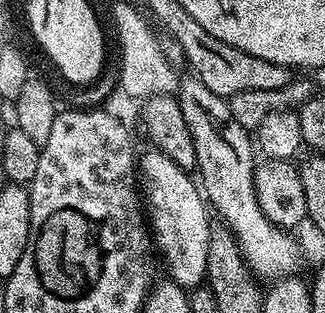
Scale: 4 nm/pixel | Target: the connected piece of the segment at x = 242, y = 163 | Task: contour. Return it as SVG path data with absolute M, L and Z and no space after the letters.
M185 76L179 81L178 99L182 118L186 118L186 126L190 126L190 138L194 138L195 171L200 172L198 180L207 203L214 209L215 215L217 212L224 219L221 221L228 229L235 233L240 253L257 277L265 276L268 282L275 282L299 273L300 248L292 237L295 235L270 222L270 218L266 218L258 206L254 190L258 156L254 151L253 137L234 120L225 97L202 86L197 76Z

